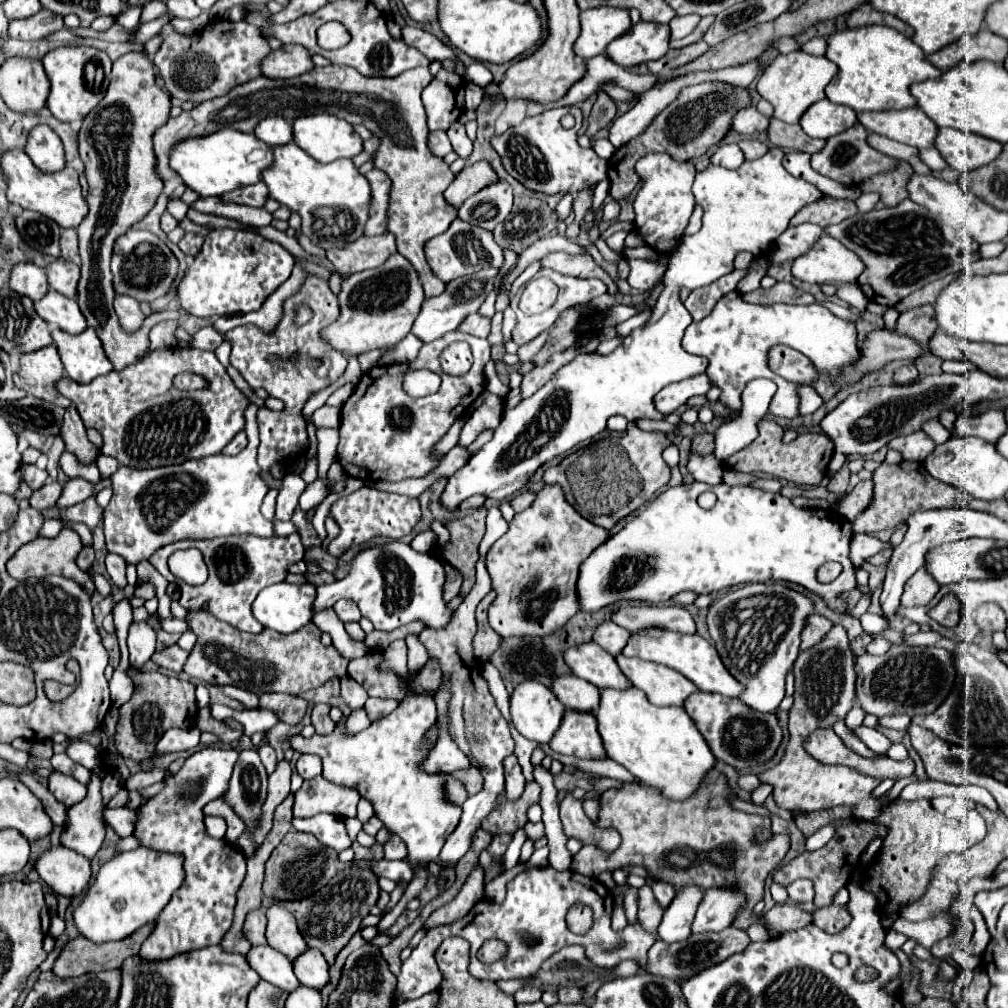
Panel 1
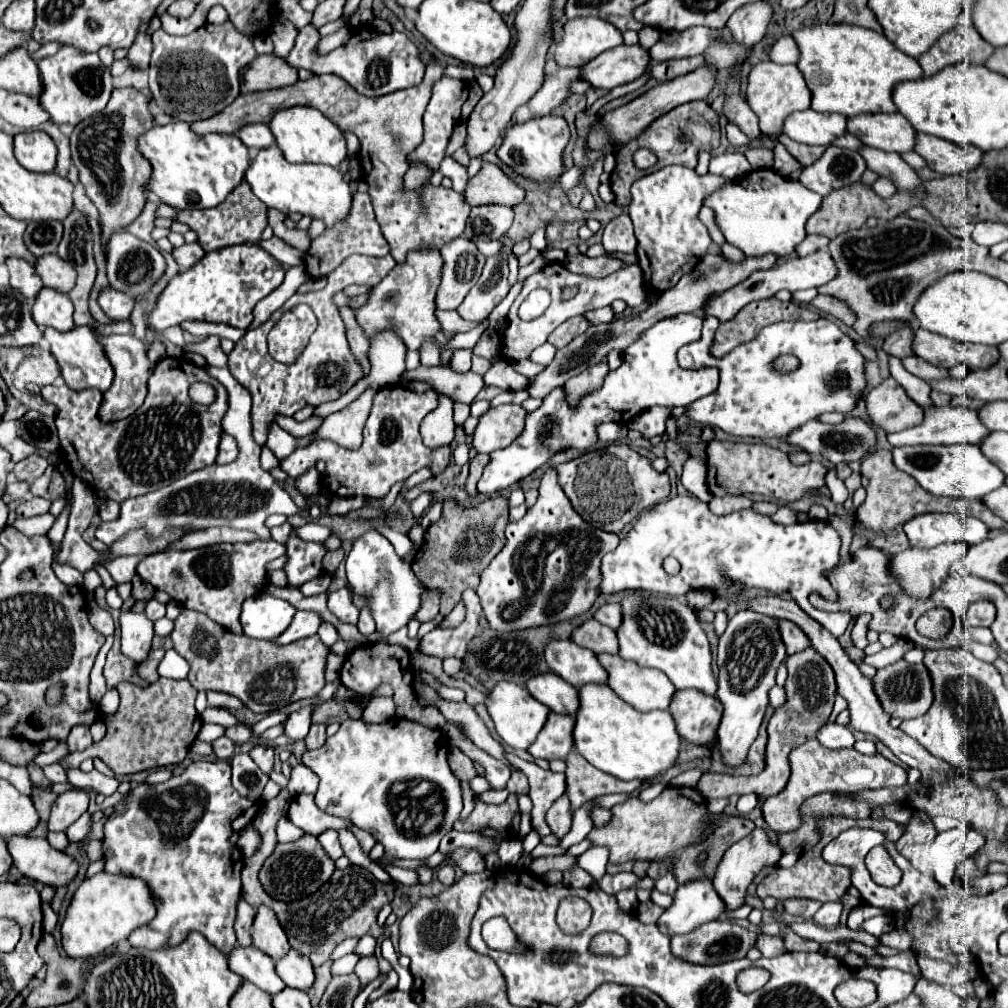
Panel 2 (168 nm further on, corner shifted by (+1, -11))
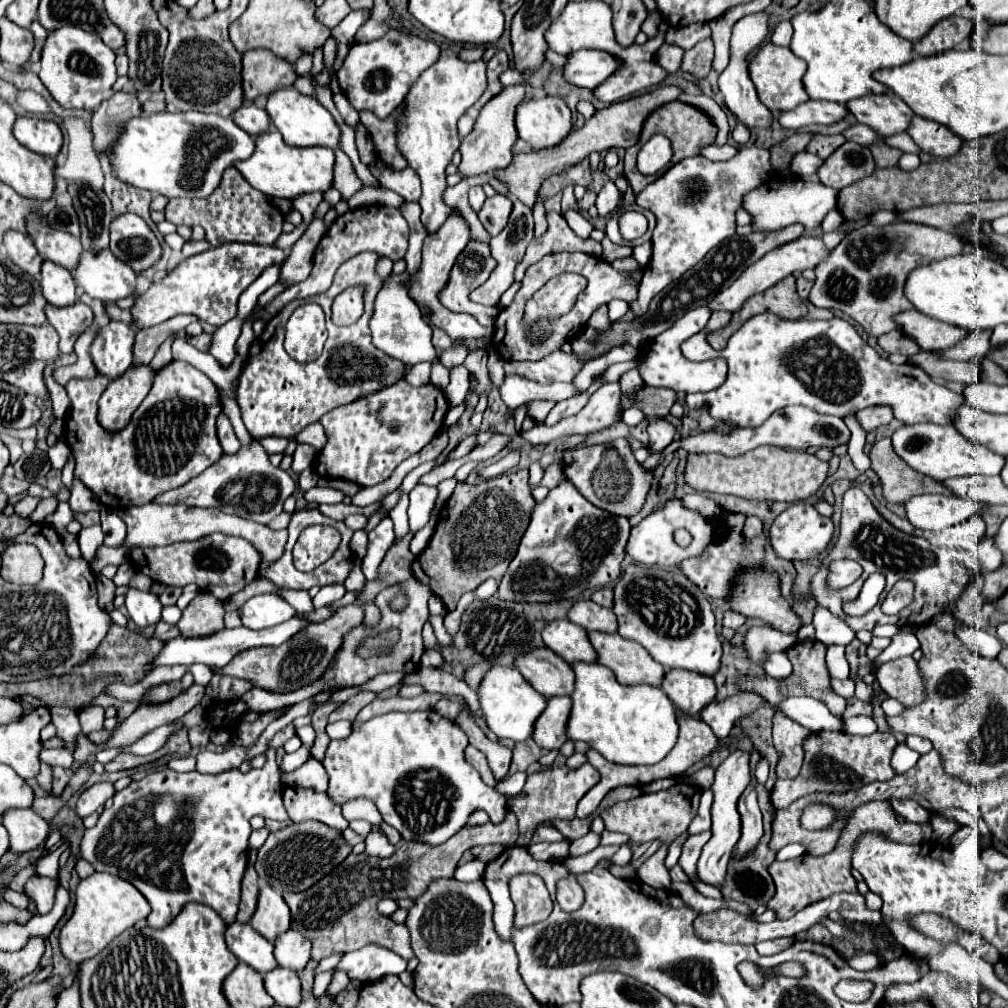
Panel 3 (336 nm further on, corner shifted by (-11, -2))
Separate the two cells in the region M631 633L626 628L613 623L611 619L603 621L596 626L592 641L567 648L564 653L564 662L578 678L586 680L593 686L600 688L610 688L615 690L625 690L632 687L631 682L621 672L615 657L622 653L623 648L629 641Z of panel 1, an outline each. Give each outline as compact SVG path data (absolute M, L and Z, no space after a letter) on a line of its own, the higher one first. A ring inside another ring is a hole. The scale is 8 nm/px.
M609 619L596 626L592 641L595 641L603 650L616 657L622 653L629 637L631 637L631 633L626 628L618 626Z
M595 641L567 648L564 662L571 669L571 673L598 689L625 690L632 687L631 682L621 672L615 657Z

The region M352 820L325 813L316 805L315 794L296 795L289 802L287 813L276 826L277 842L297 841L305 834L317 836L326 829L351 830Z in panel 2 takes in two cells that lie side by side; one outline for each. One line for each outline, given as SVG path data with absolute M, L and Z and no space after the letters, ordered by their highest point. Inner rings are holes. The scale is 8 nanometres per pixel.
M315 794L296 795L291 798L285 815L304 834L317 836L326 829L351 830L352 820L325 813L316 805Z
M285 816L278 821L276 833L277 842L281 842L281 844L297 841L297 839L300 839L300 837L305 835L299 827L292 824L292 822Z

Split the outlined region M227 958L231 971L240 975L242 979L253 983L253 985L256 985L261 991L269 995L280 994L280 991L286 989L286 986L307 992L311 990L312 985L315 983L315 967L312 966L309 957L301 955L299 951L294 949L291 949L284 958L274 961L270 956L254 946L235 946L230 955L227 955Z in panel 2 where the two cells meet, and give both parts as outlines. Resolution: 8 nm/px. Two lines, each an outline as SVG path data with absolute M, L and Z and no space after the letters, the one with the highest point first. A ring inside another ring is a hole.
M235 946L227 958L231 971L256 985L261 991L274 996L286 989L284 981L276 972L275 961L260 949L254 946Z
M294 949L284 958L275 961L275 968L284 984L296 990L307 992L315 983L315 967L309 957Z

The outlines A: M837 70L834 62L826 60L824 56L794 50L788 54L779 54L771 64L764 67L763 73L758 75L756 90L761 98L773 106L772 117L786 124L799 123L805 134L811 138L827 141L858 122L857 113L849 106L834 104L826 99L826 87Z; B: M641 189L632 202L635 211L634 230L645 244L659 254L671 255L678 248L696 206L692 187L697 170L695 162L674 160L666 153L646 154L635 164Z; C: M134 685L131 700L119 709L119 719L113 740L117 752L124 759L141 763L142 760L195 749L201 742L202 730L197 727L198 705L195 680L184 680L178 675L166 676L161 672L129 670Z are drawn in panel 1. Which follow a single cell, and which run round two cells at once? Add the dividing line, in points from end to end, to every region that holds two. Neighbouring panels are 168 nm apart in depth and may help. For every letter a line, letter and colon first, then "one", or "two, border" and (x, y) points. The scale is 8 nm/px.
A: two, border (825, 99), (813, 102), (802, 113), (798, 122)
B: one
C: two, border (196, 726), (167, 729), (155, 744), (155, 756)

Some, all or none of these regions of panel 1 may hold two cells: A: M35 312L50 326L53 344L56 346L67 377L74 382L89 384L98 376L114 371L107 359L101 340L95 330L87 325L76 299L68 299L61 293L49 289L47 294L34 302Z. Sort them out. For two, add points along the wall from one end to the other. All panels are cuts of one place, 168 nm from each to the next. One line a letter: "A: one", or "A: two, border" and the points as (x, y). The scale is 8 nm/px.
A: two, border (87, 325), (77, 334), (68, 333), (59, 327), (54, 327), (51, 330)

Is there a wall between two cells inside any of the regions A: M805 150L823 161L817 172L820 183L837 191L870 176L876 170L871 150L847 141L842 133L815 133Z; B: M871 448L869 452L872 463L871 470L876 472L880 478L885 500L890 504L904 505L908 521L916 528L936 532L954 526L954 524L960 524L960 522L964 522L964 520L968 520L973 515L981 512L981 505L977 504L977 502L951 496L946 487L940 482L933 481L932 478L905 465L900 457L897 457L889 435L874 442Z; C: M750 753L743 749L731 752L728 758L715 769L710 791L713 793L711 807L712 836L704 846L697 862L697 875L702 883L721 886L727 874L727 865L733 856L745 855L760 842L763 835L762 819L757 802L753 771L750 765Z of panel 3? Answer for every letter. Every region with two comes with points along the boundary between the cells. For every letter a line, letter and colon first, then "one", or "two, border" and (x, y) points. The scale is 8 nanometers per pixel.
A: two, border (847, 141), (835, 150), (823, 161)
B: two, border (949, 494), (943, 492), (918, 493), (909, 497), (902, 504)
C: two, border (753, 780), (747, 784), (737, 800), (741, 828), (735, 843), (734, 855)

